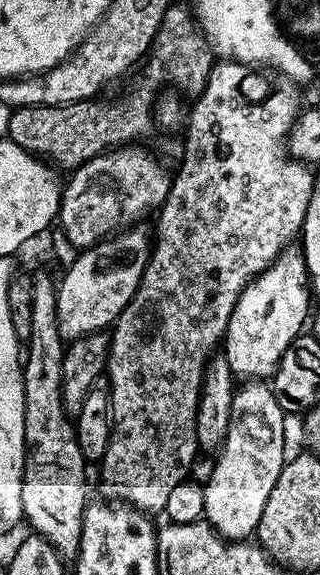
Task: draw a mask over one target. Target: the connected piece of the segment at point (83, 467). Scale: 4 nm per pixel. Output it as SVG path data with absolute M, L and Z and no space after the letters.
M24 364L22 370L25 391L25 443L27 444L27 451L23 458L23 486L21 487L23 515L26 524L31 524L35 528L32 530L47 540L59 552L60 557L75 559L79 555L83 516L89 504L89 498L87 498L89 462L83 457L76 426L63 402L63 369L30 369Z

